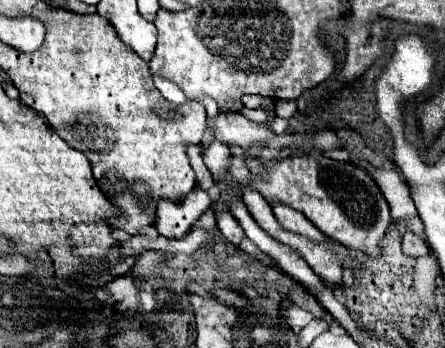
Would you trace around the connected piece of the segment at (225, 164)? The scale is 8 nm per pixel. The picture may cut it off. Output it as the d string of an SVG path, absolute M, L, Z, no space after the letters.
M215 139L213 143L203 145L201 151L203 151L203 161L205 161L205 165L207 165L207 169L211 171L213 177L229 173L231 151L229 151L229 147L225 147L225 143Z

